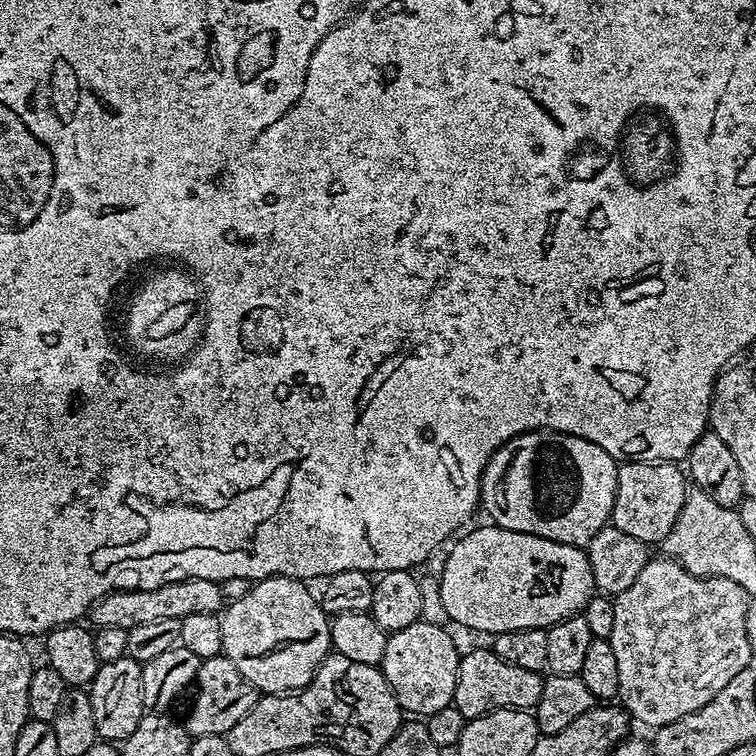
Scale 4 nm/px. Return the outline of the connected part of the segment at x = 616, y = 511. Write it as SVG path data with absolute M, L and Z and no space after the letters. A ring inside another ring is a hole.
M646 460L621 463L618 467L611 527L622 530L622 534L630 534L630 538L638 538L638 542L643 544L663 545L666 534L670 534L670 530L674 530L674 522L678 522L678 514L682 514L689 491L685 469L679 463Z

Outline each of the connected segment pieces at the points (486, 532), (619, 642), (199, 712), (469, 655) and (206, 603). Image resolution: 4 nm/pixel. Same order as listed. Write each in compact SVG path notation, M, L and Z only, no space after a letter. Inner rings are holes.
M505 528L475 530L458 542L446 561L440 576L442 603L454 625L461 624L472 632L509 632L527 628L543 628L583 613L588 601L597 591L594 574L590 570L588 553L562 542L550 542L550 538L538 538L534 534L522 534Z
M671 558L659 559L649 559L648 565L642 570L642 574L638 574L638 578L634 578L630 590L622 590L622 594L615 596L614 630L610 637L614 658L618 661L619 703L635 723L637 720L638 723L645 724L649 730L661 728L670 722L678 722L678 718L686 718L686 714L694 714L694 710L706 706L706 702L710 702L710 698L714 698L714 694L723 690L726 682L730 682L730 678L734 678L734 674L738 674L738 670L742 670L742 666L746 666L746 662L750 662L750 658L754 654L750 638L746 636L746 614L750 599L748 592L738 582L732 582L730 578L695 576L687 572L676 560Z
M223 654L206 658L200 662L200 669L194 681L196 697L192 700L192 709L188 712L186 727L189 736L222 736L227 737L230 726L234 726L244 715L250 714L254 702L258 699L256 687L238 671L238 666L230 662Z
M484 646L461 655L452 704L464 715L465 721L485 716L487 712L496 712L500 708L532 710L538 698L542 698L543 685L544 676L541 673L510 666L510 662L502 662L502 658L498 658L491 647Z
M190 578L189 580L179 580L178 582L170 582L166 586L158 586L154 590L138 590L137 588L132 592L126 592L123 590L117 590L115 592L107 592L104 597L98 601L96 601L94 607L90 612L90 620L93 620L93 625L99 626L101 628L105 628L106 626L118 626L119 628L130 629L134 626L143 626L149 622L159 622L162 618L174 618L175 620L181 620L182 618L186 618L190 614L210 614L211 612L219 613L221 609L225 607L226 601L224 599L224 595L222 594L222 590L220 589L220 584L214 580L207 580L206 578Z

